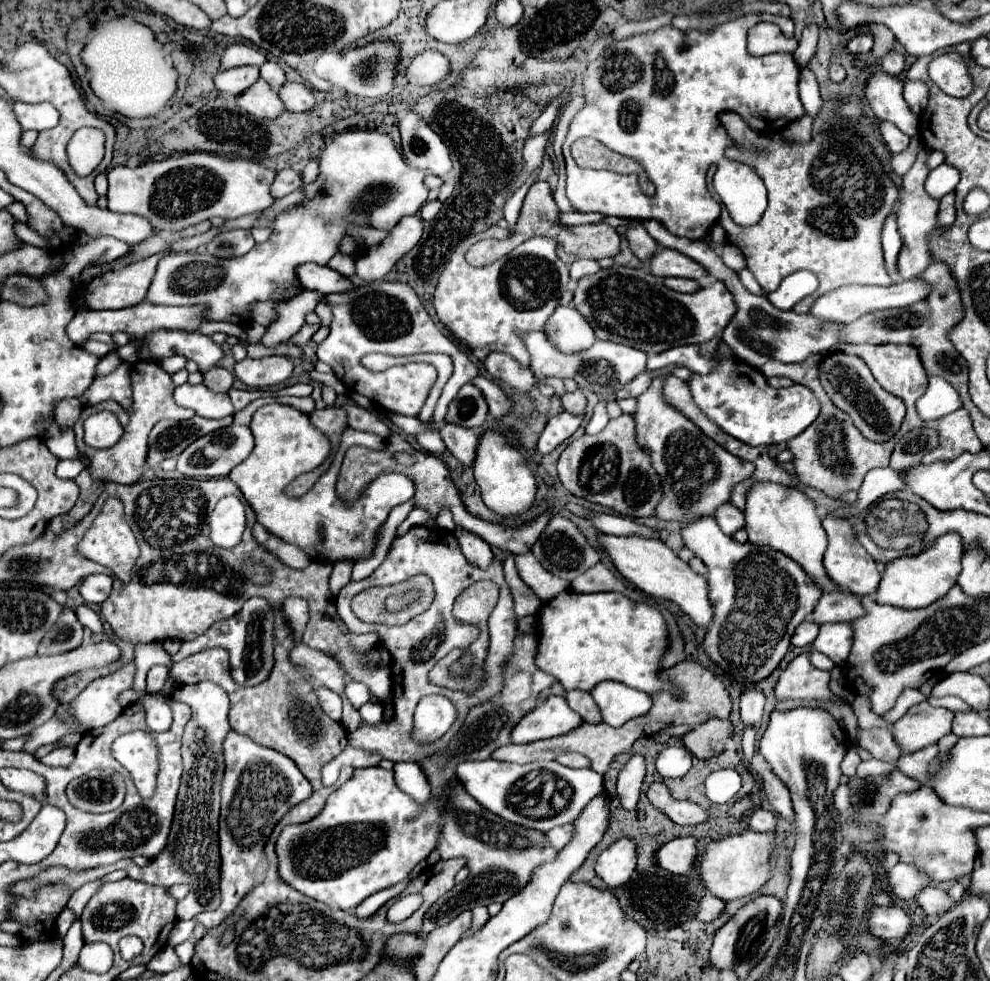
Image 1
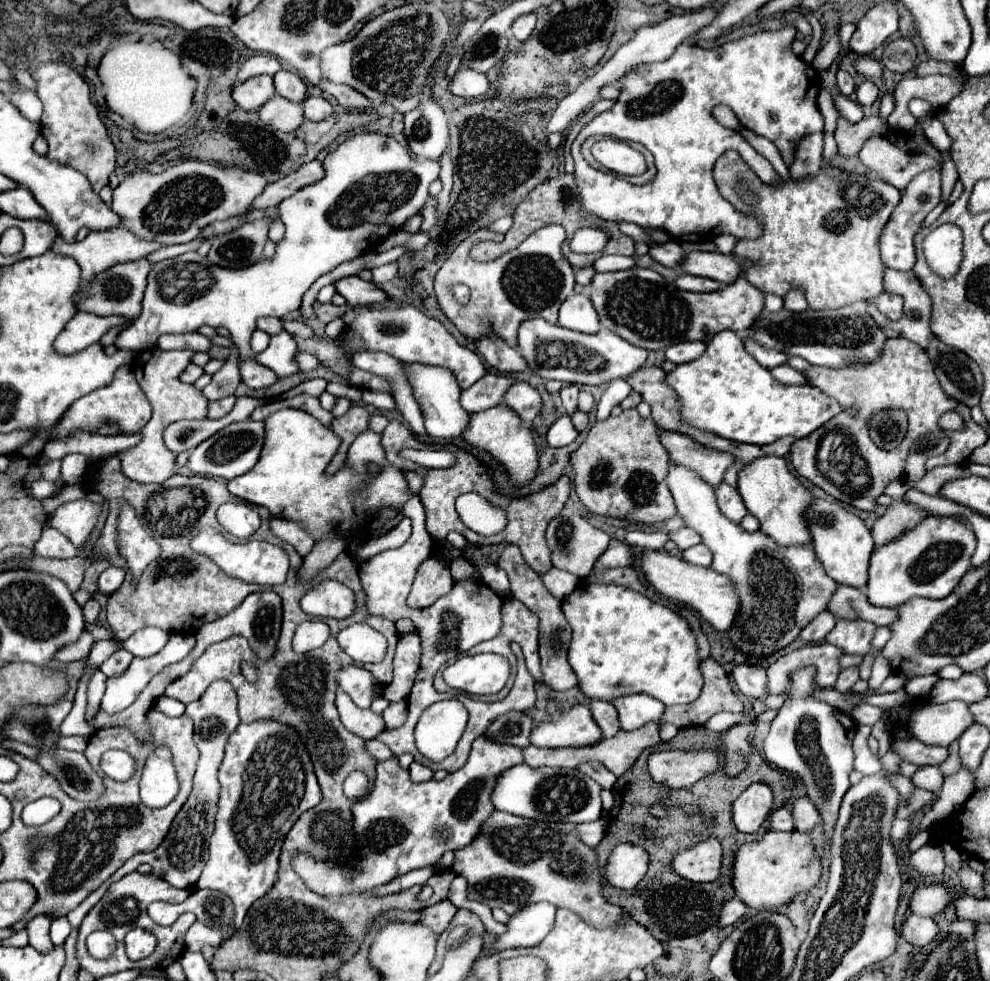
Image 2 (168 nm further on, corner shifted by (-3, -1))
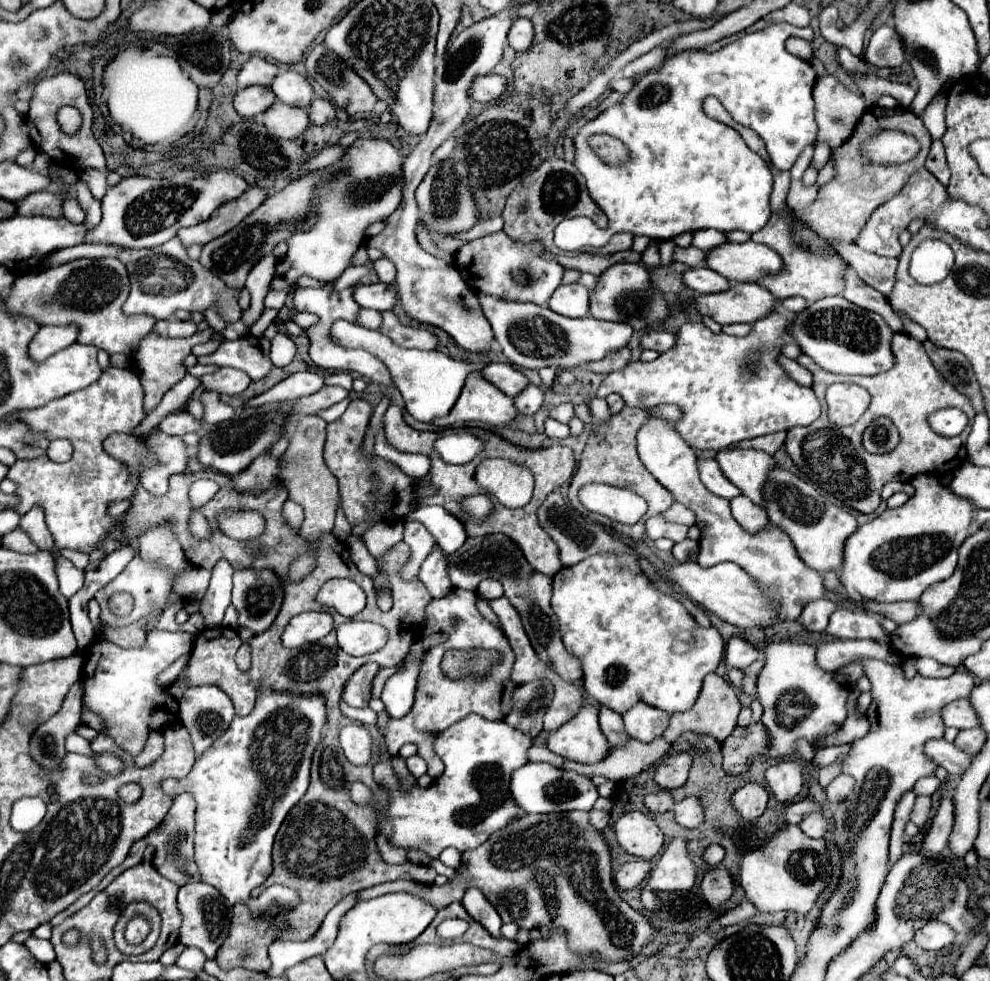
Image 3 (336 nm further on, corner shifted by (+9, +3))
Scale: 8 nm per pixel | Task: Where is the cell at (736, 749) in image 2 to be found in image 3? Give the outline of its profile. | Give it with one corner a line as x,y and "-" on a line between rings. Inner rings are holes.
762,722
750,724
746,728
736,726
734,732
724,740
724,770
728,774
742,774
750,768
758,754
766,754
770,748
770,734

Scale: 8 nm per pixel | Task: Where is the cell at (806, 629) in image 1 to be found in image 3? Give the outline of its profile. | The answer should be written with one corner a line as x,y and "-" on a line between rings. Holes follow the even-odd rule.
828,598
814,600
814,602
810,602
810,604
804,608
804,612
802,612
802,616
800,616
800,622
802,622
802,626
804,626
806,630
810,630
810,632
824,632
826,626
828,626
830,614
832,614
836,608
838,608
838,604
832,602
832,600
828,600

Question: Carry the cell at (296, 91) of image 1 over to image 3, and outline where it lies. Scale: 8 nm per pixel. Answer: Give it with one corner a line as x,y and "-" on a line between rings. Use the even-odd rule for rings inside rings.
316,98
316,100
312,100
312,104
308,108
308,116
310,116
310,122
312,124
324,126
324,124
336,120
336,108
334,108
332,102
322,100
322,98

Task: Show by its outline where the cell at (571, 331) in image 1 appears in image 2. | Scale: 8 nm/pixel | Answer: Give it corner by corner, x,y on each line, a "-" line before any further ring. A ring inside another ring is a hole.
588,292
574,294
560,306
558,326
578,330
582,334
596,334
600,330
596,310
588,298

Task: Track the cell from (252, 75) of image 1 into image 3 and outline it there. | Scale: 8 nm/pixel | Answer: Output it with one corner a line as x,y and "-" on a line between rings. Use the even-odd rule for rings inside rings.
250,86
240,90
234,98
234,108
242,118
254,118
266,112
276,102
276,96
266,86

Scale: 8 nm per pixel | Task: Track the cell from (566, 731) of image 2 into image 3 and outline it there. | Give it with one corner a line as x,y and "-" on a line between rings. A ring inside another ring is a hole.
582,706
560,730
550,732
546,746
554,754
582,764
600,762
612,750
598,726
598,706

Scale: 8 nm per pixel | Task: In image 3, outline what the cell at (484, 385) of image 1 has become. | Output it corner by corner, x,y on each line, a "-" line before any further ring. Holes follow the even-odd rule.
528,384
526,390
522,390
522,392
518,394
518,398
514,398
514,406
516,406
516,410
522,412
522,414
536,414
536,412
540,410
542,402
544,402
544,392
542,392
542,388
532,386
532,384

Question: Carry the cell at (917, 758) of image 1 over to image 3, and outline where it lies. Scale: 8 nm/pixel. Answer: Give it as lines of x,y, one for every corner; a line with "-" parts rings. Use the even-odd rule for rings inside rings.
928,776
928,778
920,778
914,786
914,794
916,796
932,796
938,788
940,788
940,780
936,776

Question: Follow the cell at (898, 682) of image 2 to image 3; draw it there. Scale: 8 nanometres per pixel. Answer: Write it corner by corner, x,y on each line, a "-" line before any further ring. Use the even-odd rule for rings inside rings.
920,658
918,660
918,672
922,674
922,676
950,676
952,672
954,672
954,668
950,668
950,666
946,666
946,664
940,664
940,662
936,662
936,660
930,660
930,658

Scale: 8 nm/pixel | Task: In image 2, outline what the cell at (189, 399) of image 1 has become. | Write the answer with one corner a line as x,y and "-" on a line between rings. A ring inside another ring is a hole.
228,396
228,398
222,398
222,400
208,402
208,418
226,416
234,408
234,402
236,402
236,396

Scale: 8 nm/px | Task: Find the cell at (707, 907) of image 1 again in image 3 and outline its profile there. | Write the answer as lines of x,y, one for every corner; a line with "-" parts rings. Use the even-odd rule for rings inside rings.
744,900
740,906
736,906
734,910
726,912
724,916
720,916
718,922
720,922
722,926
734,926
734,924
740,924
740,922
752,918
756,912
758,912
756,906
754,906
752,902
748,902
748,900

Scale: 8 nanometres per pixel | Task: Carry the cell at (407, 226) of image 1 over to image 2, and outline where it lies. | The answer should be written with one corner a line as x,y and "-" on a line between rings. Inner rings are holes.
386,264
386,266
380,266
380,268
374,268
372,270
372,280
376,282
376,284
382,284
382,282
388,282
388,280
392,280
394,278
394,274
396,274
396,266
394,264

